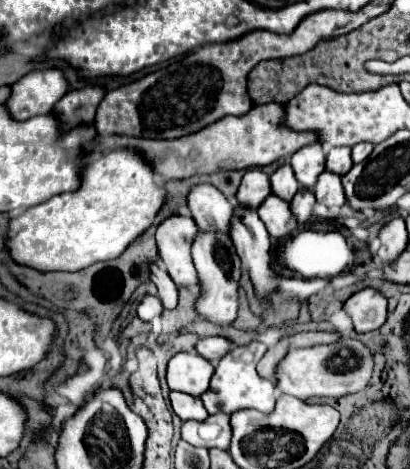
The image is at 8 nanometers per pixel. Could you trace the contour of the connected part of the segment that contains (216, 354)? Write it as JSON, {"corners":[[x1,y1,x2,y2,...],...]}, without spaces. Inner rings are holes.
{"corners":[[205,337,195,343,195,351,207,361,219,361,229,351,229,341,225,337]]}

